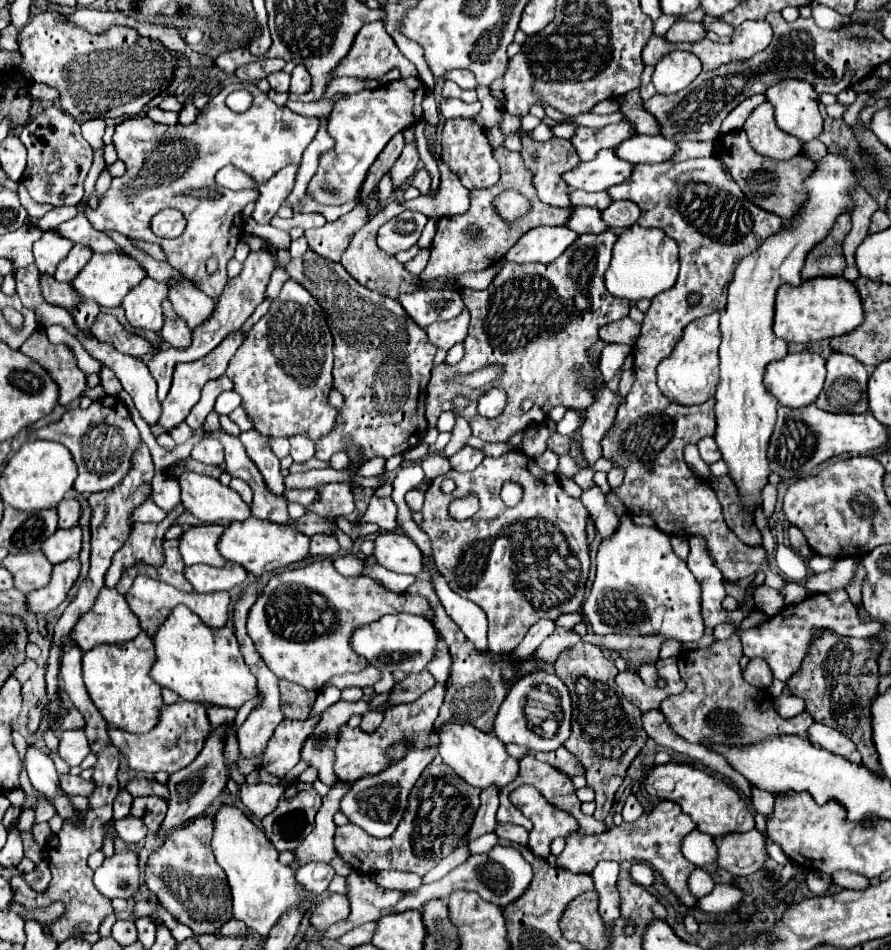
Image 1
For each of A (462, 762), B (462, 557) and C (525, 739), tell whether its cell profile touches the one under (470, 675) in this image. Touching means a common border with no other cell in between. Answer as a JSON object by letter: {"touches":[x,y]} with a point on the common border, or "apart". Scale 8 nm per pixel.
{"A":{"touches":[463,724]},"B":{"touches":[497,652]},"C":{"touches":[498,709]}}

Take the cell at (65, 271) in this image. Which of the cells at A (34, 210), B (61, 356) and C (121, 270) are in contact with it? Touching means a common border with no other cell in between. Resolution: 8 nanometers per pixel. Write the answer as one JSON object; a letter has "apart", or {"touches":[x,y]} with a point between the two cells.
{"A":"apart","B":"apart","C":{"touches":[82,268]}}

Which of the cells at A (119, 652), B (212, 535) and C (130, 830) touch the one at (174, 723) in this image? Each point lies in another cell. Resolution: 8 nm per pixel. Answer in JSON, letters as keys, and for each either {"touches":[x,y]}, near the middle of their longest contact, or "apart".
{"A":{"touches":[143,732]},"B":"apart","C":"apart"}

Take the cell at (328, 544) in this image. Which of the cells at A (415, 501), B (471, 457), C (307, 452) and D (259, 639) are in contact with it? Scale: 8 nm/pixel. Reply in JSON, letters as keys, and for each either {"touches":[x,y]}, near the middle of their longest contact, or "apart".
{"A":"apart","B":"apart","C":"apart","D":{"touches":[322,557]}}

